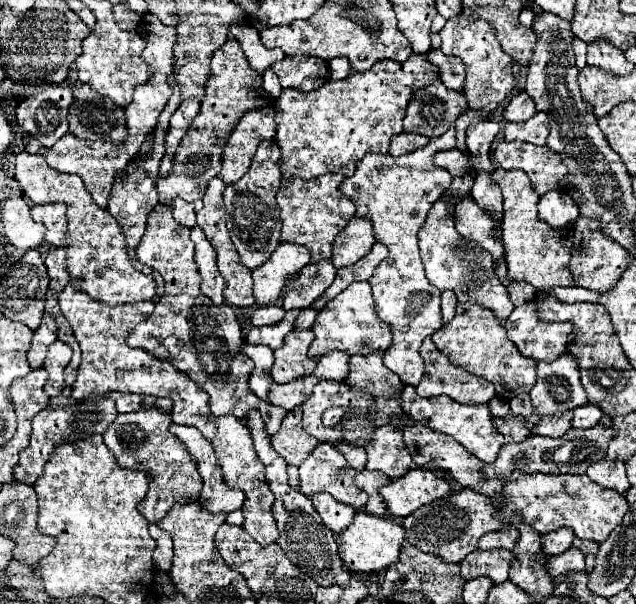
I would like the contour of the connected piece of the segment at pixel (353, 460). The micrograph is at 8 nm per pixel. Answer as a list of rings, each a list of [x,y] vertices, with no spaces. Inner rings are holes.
[[[338,444],[338,450],[346,456],[348,464],[356,470],[362,472],[366,466],[366,452],[362,446],[350,446],[350,444]]]

